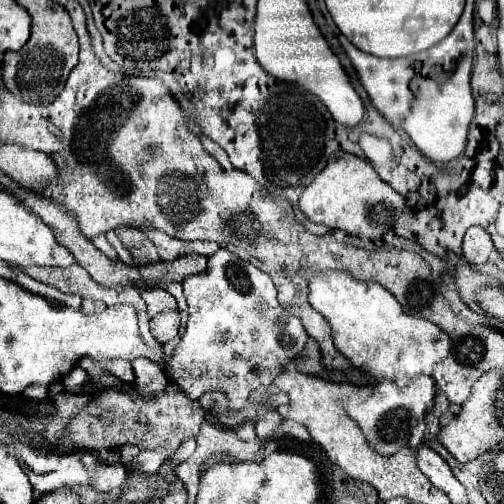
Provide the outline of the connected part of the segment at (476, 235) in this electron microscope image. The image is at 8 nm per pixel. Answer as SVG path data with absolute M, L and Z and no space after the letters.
M471 226L465 232L463 256L467 258L469 264L473 264L473 266L485 264L489 254L491 254L491 250L493 250L493 242L491 242L491 236L487 234L487 230L483 230L479 226Z

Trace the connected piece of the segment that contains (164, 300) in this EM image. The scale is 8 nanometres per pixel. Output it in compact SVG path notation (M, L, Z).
M147 288L141 290L143 300L147 302L147 314L153 318L155 314L163 312L163 310L175 310L177 308L177 300L163 288Z

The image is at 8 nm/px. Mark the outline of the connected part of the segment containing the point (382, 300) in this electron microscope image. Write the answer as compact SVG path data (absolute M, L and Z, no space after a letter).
M319 272L309 282L309 304L331 324L337 350L349 358L353 366L367 370L377 380L395 380L397 386L405 386L417 374L433 374L433 366L449 354L449 336L433 322L405 314L395 296L381 284L355 280L347 272Z

